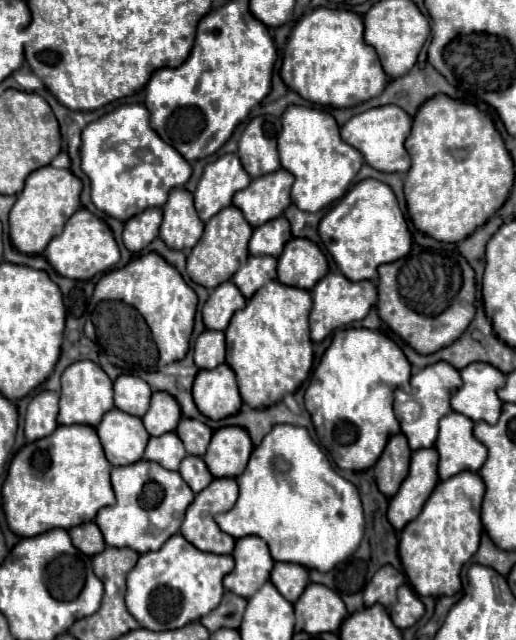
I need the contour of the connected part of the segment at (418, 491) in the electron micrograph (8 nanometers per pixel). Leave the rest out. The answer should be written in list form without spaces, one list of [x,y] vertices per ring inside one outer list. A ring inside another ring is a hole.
[[[435,447],[413,451],[407,479],[401,483],[397,495],[389,499],[387,517],[397,531],[401,531],[413,517],[417,517],[417,513],[421,513],[421,505],[427,501],[429,493],[439,481],[437,463],[439,457]]]

